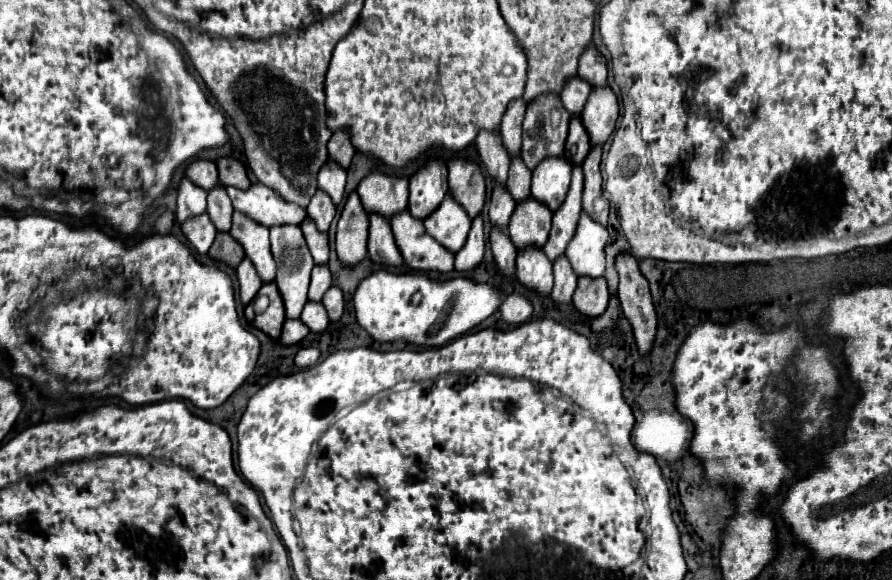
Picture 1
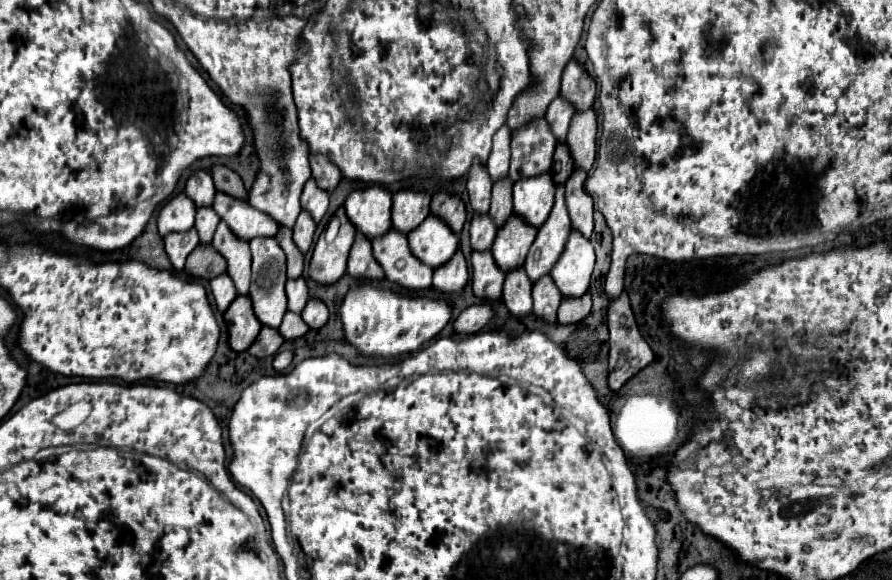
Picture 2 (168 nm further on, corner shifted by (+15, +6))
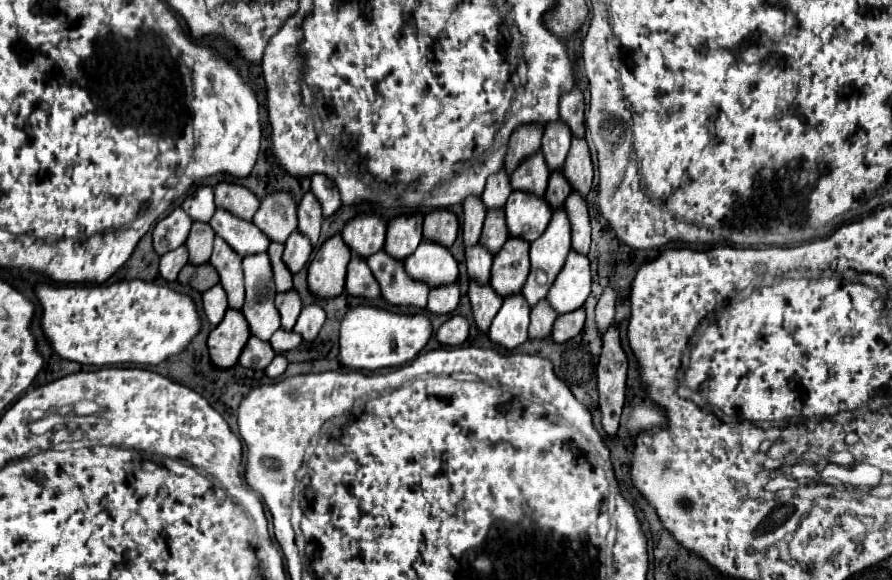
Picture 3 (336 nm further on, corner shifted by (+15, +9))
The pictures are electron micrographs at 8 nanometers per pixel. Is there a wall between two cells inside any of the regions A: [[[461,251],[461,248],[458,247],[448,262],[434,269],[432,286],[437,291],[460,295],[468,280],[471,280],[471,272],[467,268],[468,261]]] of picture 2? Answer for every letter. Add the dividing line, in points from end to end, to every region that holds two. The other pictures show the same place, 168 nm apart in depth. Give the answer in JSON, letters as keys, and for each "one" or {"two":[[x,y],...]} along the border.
{"A":"one"}

